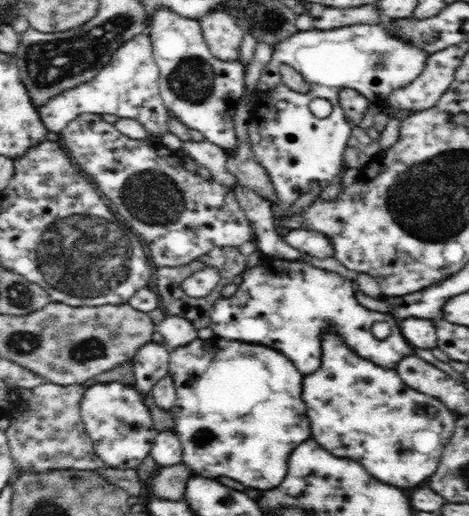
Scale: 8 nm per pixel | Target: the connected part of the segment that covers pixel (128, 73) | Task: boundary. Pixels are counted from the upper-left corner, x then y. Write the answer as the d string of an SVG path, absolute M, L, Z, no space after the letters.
M140 34L127 40L94 79L56 96L38 112L44 127L52 133L62 133L72 120L83 114L114 114L121 119L137 120L144 126L148 135L157 141L164 134L170 134L169 123L172 114L166 109L159 94L159 66L154 61L150 35Z

